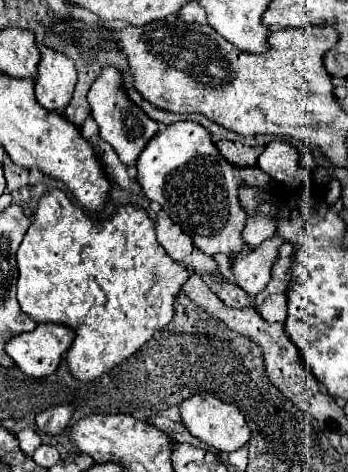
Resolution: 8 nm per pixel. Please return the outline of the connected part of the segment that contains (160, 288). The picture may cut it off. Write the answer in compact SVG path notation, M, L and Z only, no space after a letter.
M49 189L43 193L43 197L39 199L39 205L37 205L37 211L33 213L33 223L29 225L27 233L25 233L25 239L21 241L19 245L19 251L17 251L17 265L19 265L19 281L17 281L17 299L19 299L19 305L23 309L23 313L27 313L33 321L41 323L44 321L57 321L57 323L63 323L63 325L69 325L71 329L75 329L77 337L73 341L73 347L67 355L67 361L69 361L69 369L71 373L79 379L79 381L93 381L95 377L99 377L101 373L107 373L109 369L113 369L117 363L125 361L129 355L133 355L133 351L137 351L143 343L147 343L155 331L159 331L161 327L165 327L171 317L173 317L173 301L175 301L175 295L179 293L179 289L183 287L183 283L189 279L189 273L185 267L181 267L177 261L173 261L167 251L157 243L157 237L155 237L155 223L151 221L151 217L147 215L147 211L141 207L141 205L119 205L117 211L109 217L109 219L99 219L99 217L93 217L89 213L85 213L83 209L79 209L77 205L71 203L71 199L61 191L61 189Z

